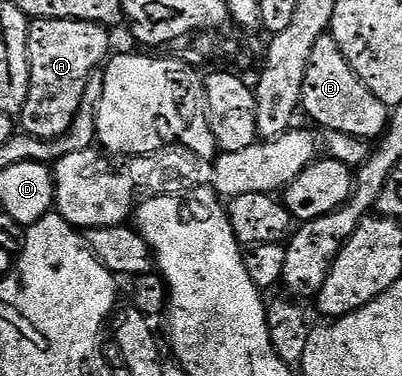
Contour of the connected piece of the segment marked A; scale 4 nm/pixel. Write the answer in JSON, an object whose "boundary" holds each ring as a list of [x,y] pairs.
{"boundary":[[[33,19],[28,28],[30,89],[28,100],[18,116],[18,127],[25,135],[57,139],[67,133],[80,106],[92,75],[105,66],[113,50],[109,28],[94,21],[73,19]]]}

